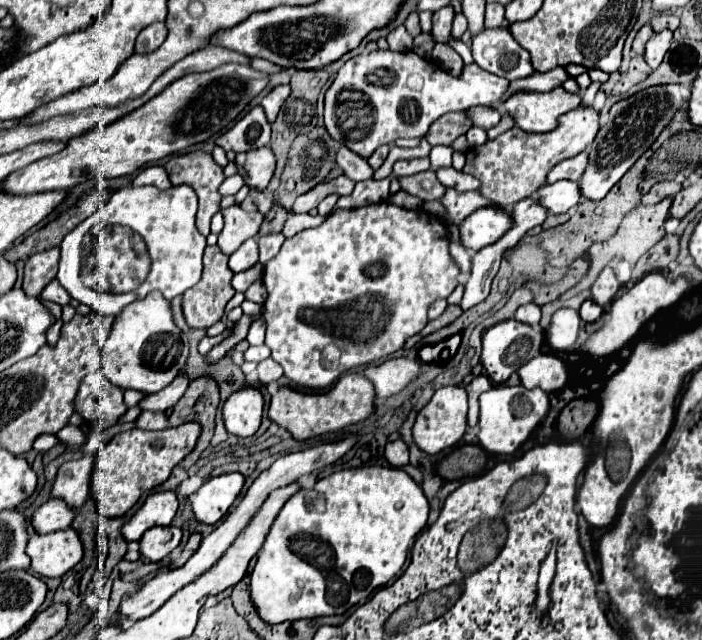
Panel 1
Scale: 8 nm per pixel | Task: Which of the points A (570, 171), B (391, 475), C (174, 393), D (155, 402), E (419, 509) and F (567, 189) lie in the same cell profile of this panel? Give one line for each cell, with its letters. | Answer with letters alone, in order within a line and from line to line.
A
B E
C D
F

